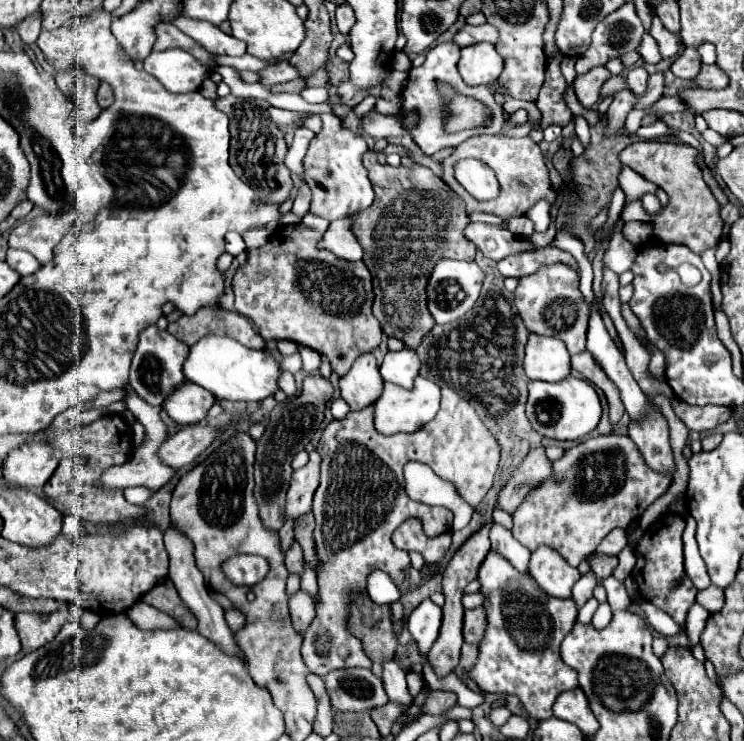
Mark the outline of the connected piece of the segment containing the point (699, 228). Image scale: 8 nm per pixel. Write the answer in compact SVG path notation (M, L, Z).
M636 141L630 143L618 155L620 163L642 175L644 179L656 183L668 195L668 205L660 213L648 215L640 201L630 203L624 209L624 221L644 221L652 223L652 233L660 243L680 243L690 251L702 253L714 247L722 235L722 219L718 215L720 205L712 195L708 183L702 177L700 167L696 165L696 151L690 145L682 143L662 143L662 141Z

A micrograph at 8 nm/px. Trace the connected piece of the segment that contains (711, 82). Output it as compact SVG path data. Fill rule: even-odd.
M702 63L700 73L692 81L696 83L696 87L702 87L702 89L726 89L726 85L728 85L726 73L720 71L720 67L716 63L714 65Z

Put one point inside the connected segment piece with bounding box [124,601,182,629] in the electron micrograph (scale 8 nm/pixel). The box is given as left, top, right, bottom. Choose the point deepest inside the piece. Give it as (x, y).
(143, 616)

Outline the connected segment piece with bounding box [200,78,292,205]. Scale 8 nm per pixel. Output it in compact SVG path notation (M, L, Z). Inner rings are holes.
M210 78L205 79L200 86L201 94L212 100L216 100L216 107L224 111L230 119L230 165L236 171L238 179L244 179L254 191L260 203L284 203L292 191L292 179L290 171L284 165L284 155L288 151L288 145L284 141L284 133L270 121L268 107L270 103L264 99L240 99L234 95L217 99L217 84Z

